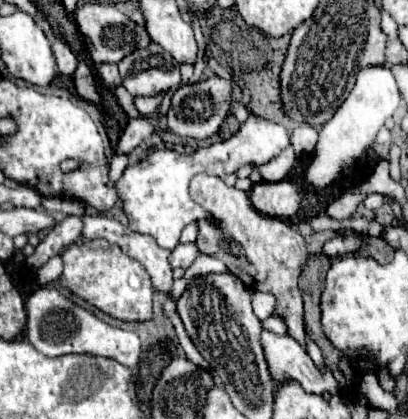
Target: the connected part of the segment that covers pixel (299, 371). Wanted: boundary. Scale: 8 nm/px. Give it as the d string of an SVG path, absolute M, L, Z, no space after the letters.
M263 329L261 344L270 376L276 384L284 384L292 380L292 382L298 382L310 394L322 394L324 390L338 394L338 382L332 376L332 372L328 368L326 372L320 372L312 364L304 348L298 346L298 342L294 342L294 338L286 334L280 336Z

